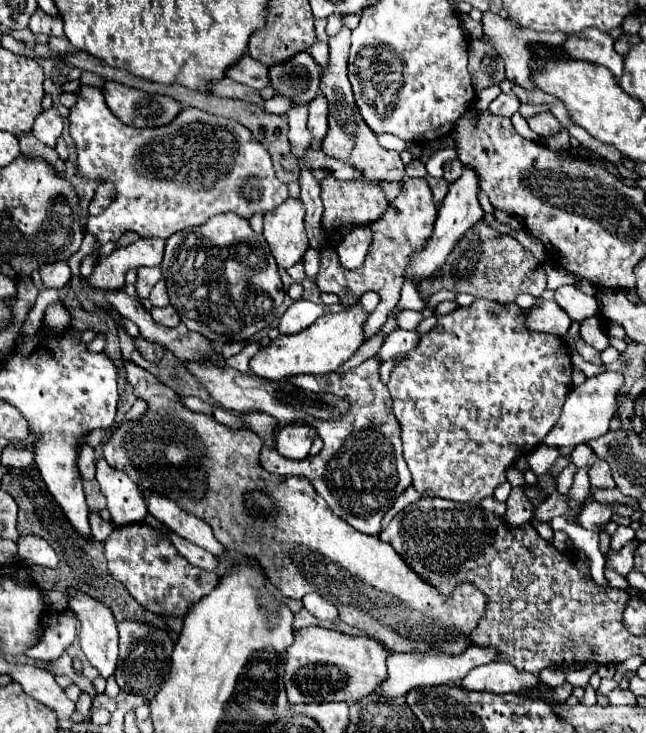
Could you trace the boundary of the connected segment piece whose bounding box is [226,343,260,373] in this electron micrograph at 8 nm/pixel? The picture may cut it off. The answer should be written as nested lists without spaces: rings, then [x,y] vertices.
[[[250,343],[250,345],[246,345],[238,355],[226,359],[228,367],[238,369],[240,373],[248,373],[248,371],[250,371],[250,367],[248,367],[250,357],[254,357],[254,353],[258,353],[258,349],[260,349],[260,343]]]

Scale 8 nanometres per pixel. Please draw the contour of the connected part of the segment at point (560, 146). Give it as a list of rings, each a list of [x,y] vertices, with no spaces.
[[[562,129],[558,135],[548,137],[548,139],[546,139],[546,145],[548,145],[550,149],[554,149],[554,151],[566,151],[566,149],[570,147],[568,139],[570,139],[570,133],[568,133],[566,129]]]

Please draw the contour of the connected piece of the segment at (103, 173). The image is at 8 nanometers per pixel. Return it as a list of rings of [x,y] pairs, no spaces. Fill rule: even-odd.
[[[80,85],[76,93],[78,99],[74,107],[70,107],[68,115],[70,135],[76,143],[76,171],[84,179],[110,181],[116,187],[116,197],[104,213],[88,217],[86,223],[86,231],[94,235],[98,245],[118,241],[126,231],[134,231],[140,237],[168,239],[172,233],[204,225],[218,213],[236,213],[242,219],[250,219],[254,213],[264,215],[288,199],[288,185],[278,181],[274,175],[270,155],[238,121],[216,117],[194,107],[184,107],[168,125],[134,129],[114,117],[104,101],[102,89]]]

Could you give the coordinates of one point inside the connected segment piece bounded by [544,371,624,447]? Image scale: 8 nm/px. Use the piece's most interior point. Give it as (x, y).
(589, 408)

